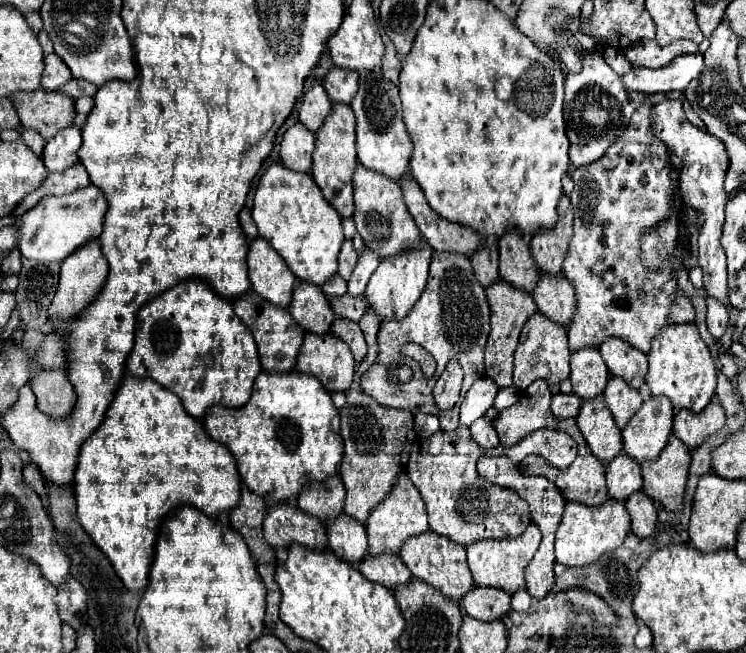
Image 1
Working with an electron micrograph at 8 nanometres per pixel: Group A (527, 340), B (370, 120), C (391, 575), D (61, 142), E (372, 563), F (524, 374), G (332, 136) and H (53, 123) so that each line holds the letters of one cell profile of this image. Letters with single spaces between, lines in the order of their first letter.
A F
B
C E
D
G
H

